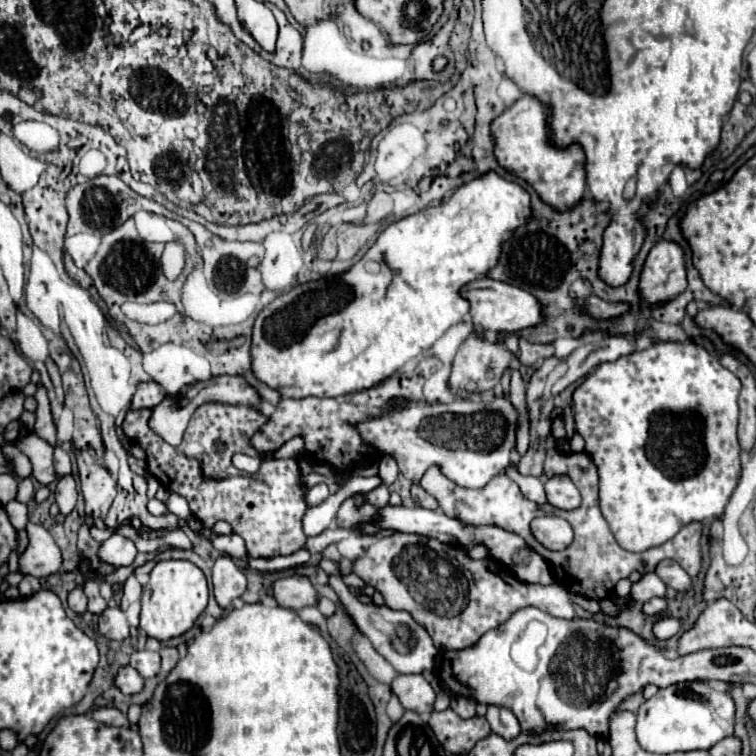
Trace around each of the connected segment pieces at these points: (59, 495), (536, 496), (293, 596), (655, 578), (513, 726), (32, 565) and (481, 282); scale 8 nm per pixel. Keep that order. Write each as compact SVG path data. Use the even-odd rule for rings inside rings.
M71 475L61 477L55 489L55 501L61 509L63 515L69 515L77 503L77 489L75 489L75 479Z
M513 465L507 467L507 475L521 487L521 491L523 491L523 495L525 495L527 499L531 499L531 501L535 501L535 503L539 503L539 505L543 505L543 503L547 501L547 499L545 499L545 491L543 491L543 483L541 483L537 477L523 477L523 475L519 475L519 473L515 471Z
M291 575L291 577L283 577L277 579L273 583L273 599L281 605L281 607L289 607L289 609L303 609L307 605L315 605L317 603L317 591L313 589L311 581L303 575Z
M651 573L651 575L643 575L639 583L633 585L631 589L631 597L643 605L645 601L649 601L651 597L665 597L665 583L659 579L659 575Z
M491 705L491 707L487 709L487 721L489 721L493 733L499 735L499 737L503 737L503 739L507 739L507 741L515 739L515 737L521 733L519 721L517 721L515 715L513 715L509 709L505 709L505 707L495 707L495 705Z
M27 523L25 527L29 545L19 557L19 573L33 577L47 577L61 567L61 551L53 537L41 525Z
M483 277L473 281L471 285L463 287L463 297L471 301L471 317L477 325L485 331L503 331L503 333L517 333L527 327L535 327L543 319L543 305L537 301L535 295L529 291L515 287L505 281L495 281L491 277Z

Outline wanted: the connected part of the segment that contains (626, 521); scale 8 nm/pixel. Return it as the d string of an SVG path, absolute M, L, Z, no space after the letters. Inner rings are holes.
M661 341L653 343L645 351L635 351L631 355L619 357L613 363L601 363L597 365L585 381L573 391L573 409L575 409L575 423L577 431L585 439L585 453L591 457L599 471L599 507L601 513L615 535L617 543L633 553L647 551L651 547L663 545L667 539L675 537L681 527L685 527L691 521L705 521L709 517L719 517L725 511L725 505L737 487L739 471L741 471L741 447L737 443L737 417L739 417L739 407L737 407L737 397L741 391L741 381L725 369L717 357L713 357L705 347L689 343L681 345L675 341Z

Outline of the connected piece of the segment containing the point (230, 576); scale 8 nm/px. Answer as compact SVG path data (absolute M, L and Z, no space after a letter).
M219 557L213 565L213 595L221 609L229 609L231 601L245 593L245 573L229 559Z

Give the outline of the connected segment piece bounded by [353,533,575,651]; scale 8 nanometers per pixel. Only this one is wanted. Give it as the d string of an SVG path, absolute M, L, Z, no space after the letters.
M393 533L369 545L363 557L353 561L353 573L367 585L381 591L391 609L411 611L423 625L439 651L463 649L475 643L485 631L505 623L517 609L533 605L555 617L573 619L573 601L559 585L521 583L497 559L471 559L459 545L441 543L425 535Z

